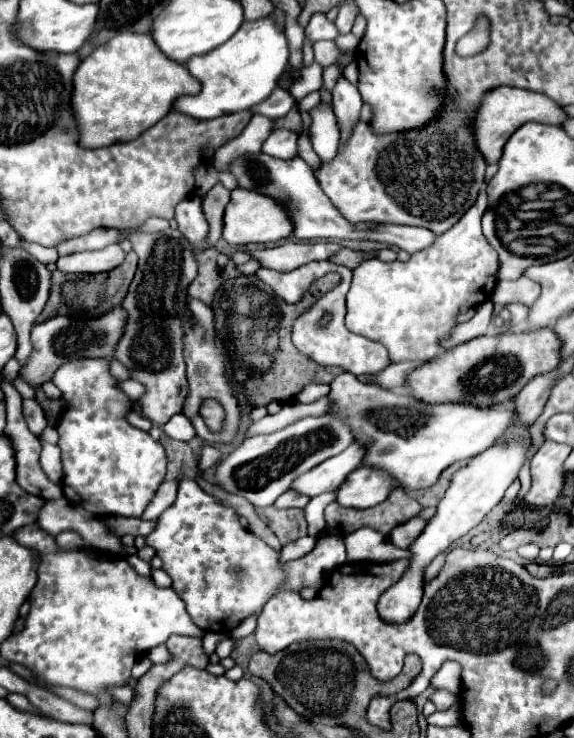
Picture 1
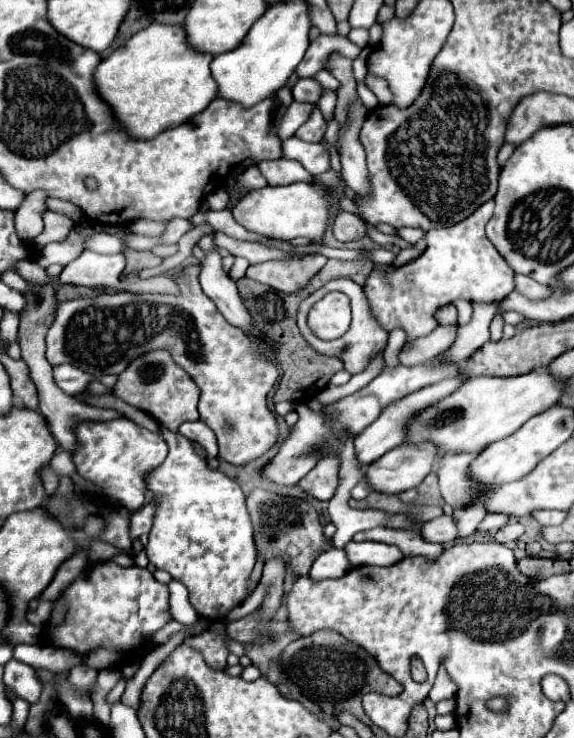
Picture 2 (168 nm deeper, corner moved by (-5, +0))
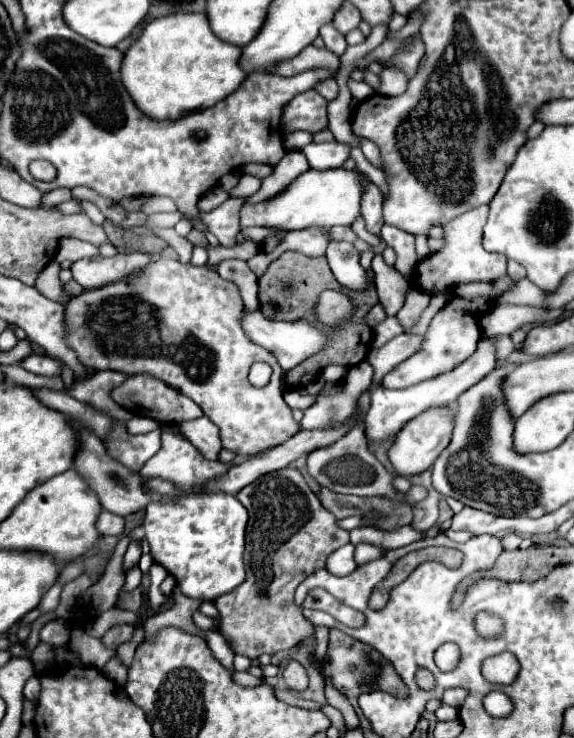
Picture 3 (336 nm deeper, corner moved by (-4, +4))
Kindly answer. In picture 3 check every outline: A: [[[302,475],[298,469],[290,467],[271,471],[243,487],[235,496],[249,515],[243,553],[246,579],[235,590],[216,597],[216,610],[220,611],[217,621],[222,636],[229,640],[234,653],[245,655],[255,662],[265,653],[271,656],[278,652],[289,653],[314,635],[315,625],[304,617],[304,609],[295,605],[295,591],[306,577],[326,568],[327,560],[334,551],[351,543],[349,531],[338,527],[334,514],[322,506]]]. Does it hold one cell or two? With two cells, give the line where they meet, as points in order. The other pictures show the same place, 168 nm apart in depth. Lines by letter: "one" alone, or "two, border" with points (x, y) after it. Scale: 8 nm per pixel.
A: one

